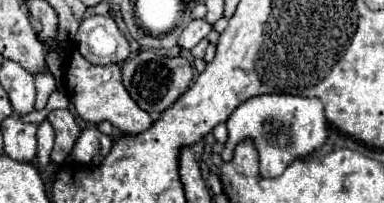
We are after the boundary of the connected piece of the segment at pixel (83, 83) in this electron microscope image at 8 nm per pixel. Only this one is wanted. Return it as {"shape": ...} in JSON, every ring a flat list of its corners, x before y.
{"shape":[[74,47,68,49,68,61,66,61,66,95,74,101,76,111,82,119,88,123,100,123,108,121,112,127,120,129,124,135,136,135,146,131,152,125,152,117,142,111,134,99,128,95,128,91,122,85,122,73,118,65,92,65,88,63]]}

